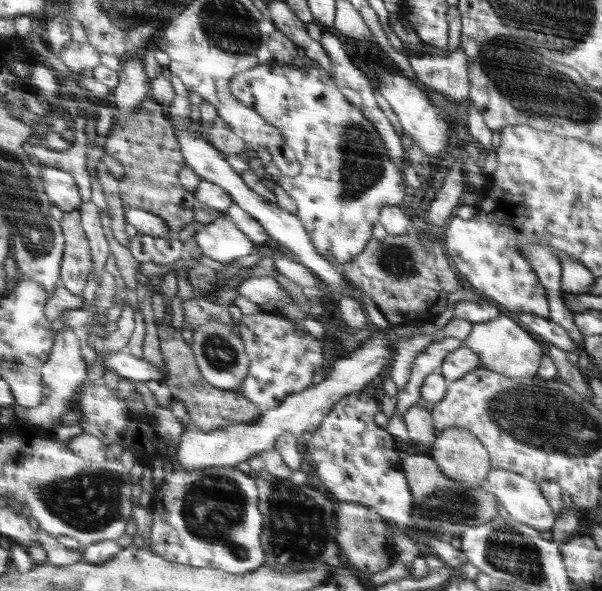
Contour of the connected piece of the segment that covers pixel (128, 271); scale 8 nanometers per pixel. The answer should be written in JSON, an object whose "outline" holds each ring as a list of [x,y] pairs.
{"outline":[[[101,210],[99,213],[99,220],[101,220],[101,227],[104,229],[105,237],[108,241],[109,251],[115,256],[117,269],[127,285],[128,292],[137,291],[136,273],[138,265],[140,264],[129,251],[127,247],[123,247],[113,235],[111,227],[111,218],[107,212]]]}

